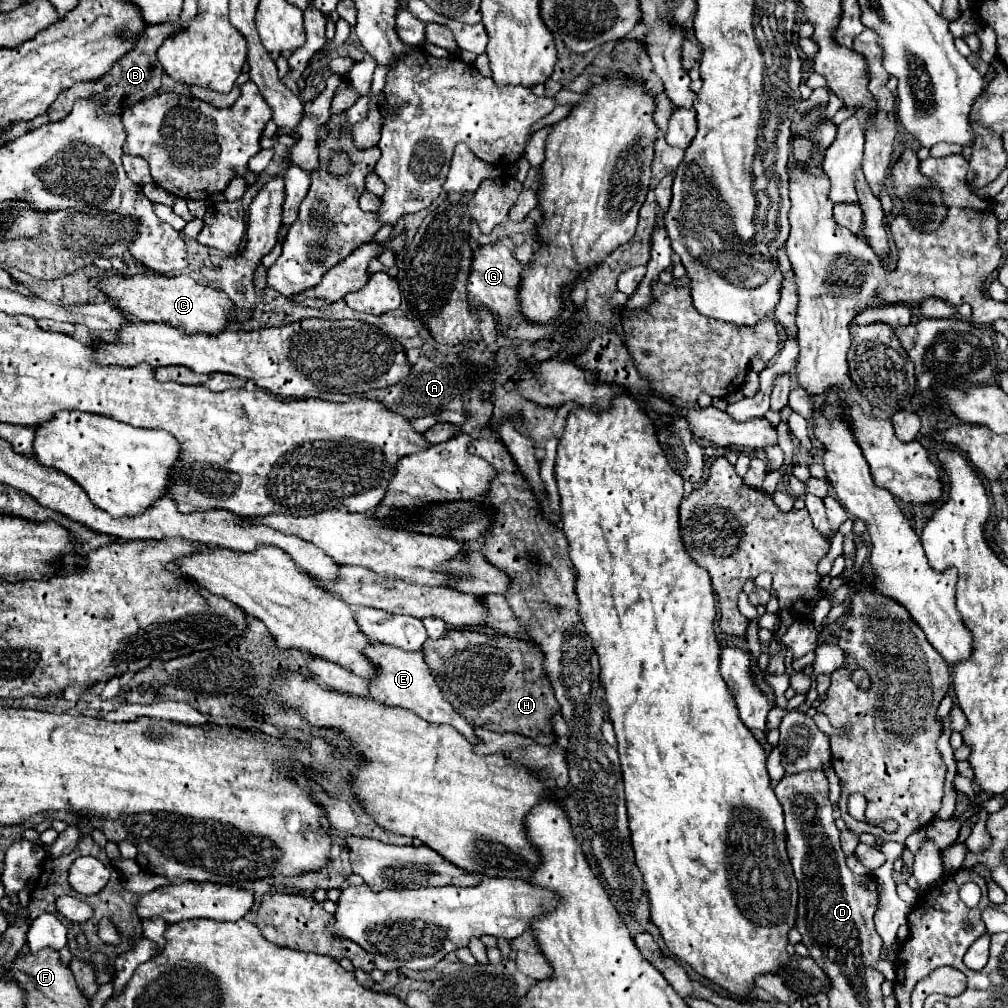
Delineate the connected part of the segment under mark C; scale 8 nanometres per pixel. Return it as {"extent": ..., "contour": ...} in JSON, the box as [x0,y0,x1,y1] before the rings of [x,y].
{"extent":[98,274,232,334],"contour":[[[136,274],[136,276],[102,276],[98,282],[98,290],[106,294],[114,306],[126,316],[134,316],[144,322],[166,322],[170,326],[188,330],[188,334],[220,334],[230,322],[228,314],[232,314],[232,306],[228,306],[228,298],[218,290],[204,286],[202,282],[194,282],[186,274],[164,276],[164,274]]]}

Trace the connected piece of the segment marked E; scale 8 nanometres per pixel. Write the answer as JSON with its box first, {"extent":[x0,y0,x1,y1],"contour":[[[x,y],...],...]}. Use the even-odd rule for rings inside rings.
{"extent":[362,642,476,744],"contour":[[[376,642],[376,644],[368,644],[362,650],[362,654],[376,668],[376,678],[372,678],[370,684],[368,684],[372,700],[376,700],[376,702],[380,702],[384,706],[408,708],[408,710],[420,714],[428,722],[450,724],[458,732],[462,732],[466,736],[466,740],[470,740],[472,744],[476,742],[474,726],[468,726],[468,722],[464,722],[464,718],[460,718],[456,714],[456,710],[452,708],[452,704],[448,700],[444,700],[444,696],[440,694],[438,684],[434,682],[428,666],[426,666],[426,662],[422,658],[422,652],[406,652],[406,650],[400,650],[396,646]]]}

